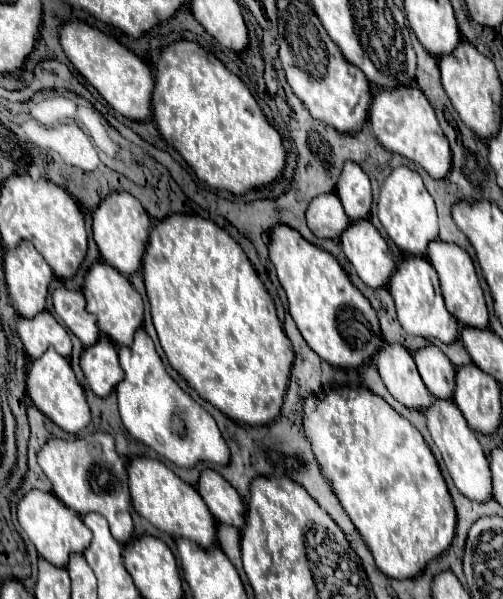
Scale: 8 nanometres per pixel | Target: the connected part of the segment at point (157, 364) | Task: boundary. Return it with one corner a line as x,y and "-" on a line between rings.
138,328
130,348
118,348
124,380
116,386
122,424
132,438
150,446
160,456
180,468
194,468
198,462
214,462
226,466
230,450
222,438
214,418
194,402
164,370
164,364
150,336

